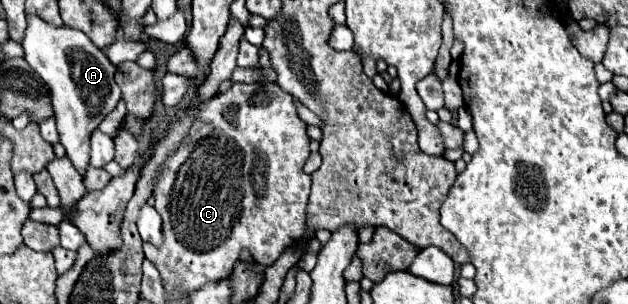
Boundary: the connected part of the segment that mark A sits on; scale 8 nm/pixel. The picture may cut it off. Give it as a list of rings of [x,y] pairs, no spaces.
[[[28,16],[28,28],[22,46],[26,52],[26,62],[30,62],[30,66],[40,74],[52,92],[60,144],[66,148],[66,156],[70,158],[72,166],[84,178],[90,162],[90,134],[120,100],[120,88],[114,80],[116,66],[100,48],[90,42],[90,38],[84,36],[84,32],[66,26],[54,26],[36,16]]]

